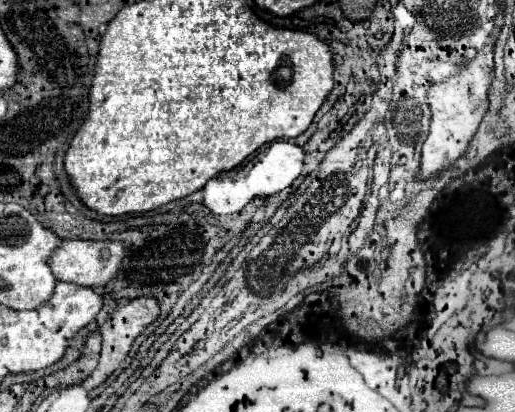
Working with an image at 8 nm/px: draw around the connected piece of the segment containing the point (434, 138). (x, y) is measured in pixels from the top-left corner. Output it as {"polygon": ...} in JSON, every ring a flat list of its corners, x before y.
{"polygon":[[473,58,457,74,429,88,427,102,431,108,431,132,423,144,421,174,419,174,421,178,431,178,433,174,445,170,449,164,455,164,457,158,465,152,473,134,477,132,479,122,489,108,487,90,491,86,491,80,487,80,485,72,487,66,491,64,481,64,479,58]]}

